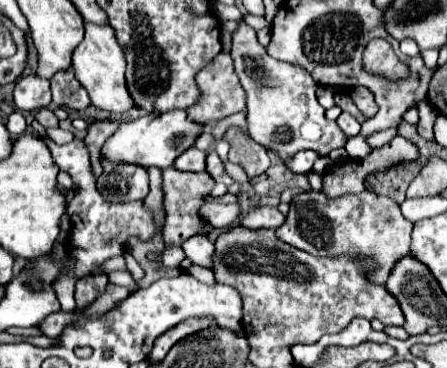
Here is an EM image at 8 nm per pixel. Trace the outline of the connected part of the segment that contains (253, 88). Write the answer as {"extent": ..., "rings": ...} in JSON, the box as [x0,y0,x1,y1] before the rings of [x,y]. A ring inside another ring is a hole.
{"extent":[231,20,347,160],"rings":[[[243,20],[233,34],[231,56],[235,60],[235,72],[241,86],[247,92],[247,132],[255,142],[273,150],[281,160],[287,160],[305,148],[311,148],[321,156],[329,156],[331,150],[345,146],[347,136],[335,122],[325,118],[325,108],[317,102],[317,84],[311,74],[301,66],[271,58],[265,46],[259,44],[255,30]]]}

